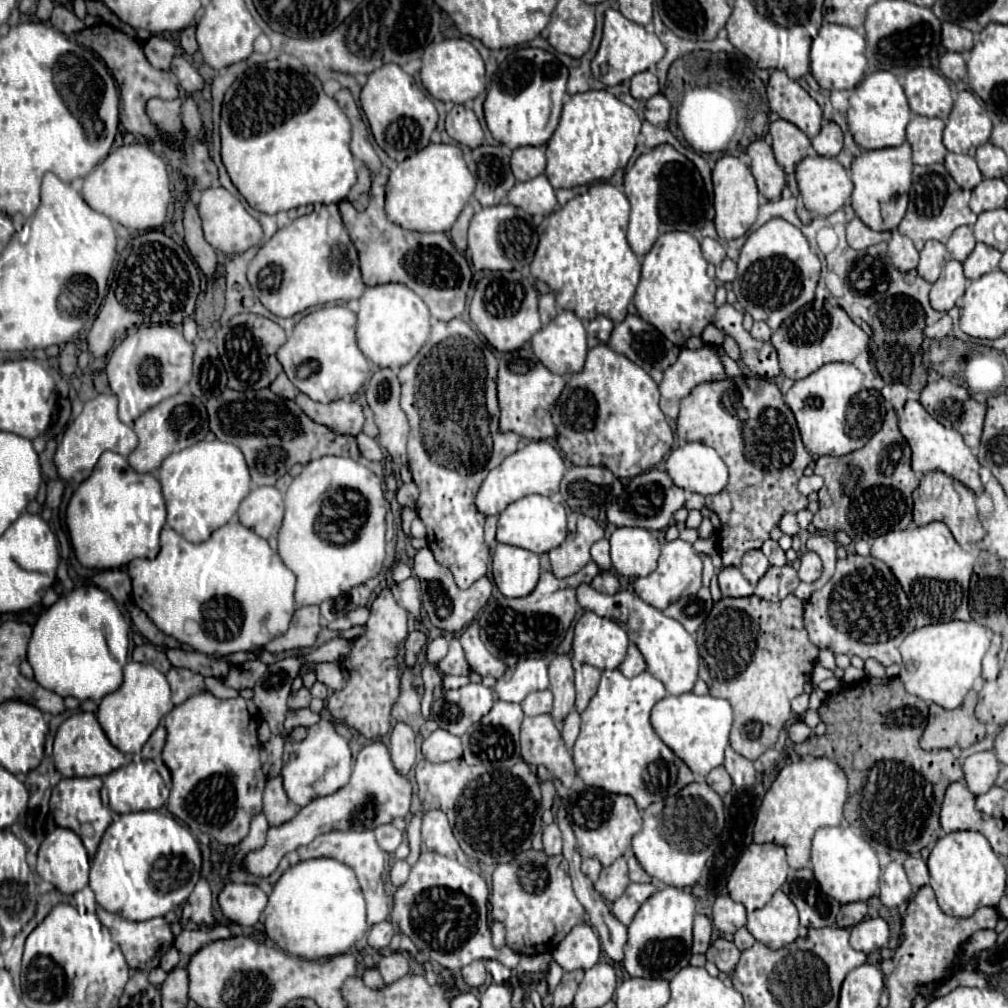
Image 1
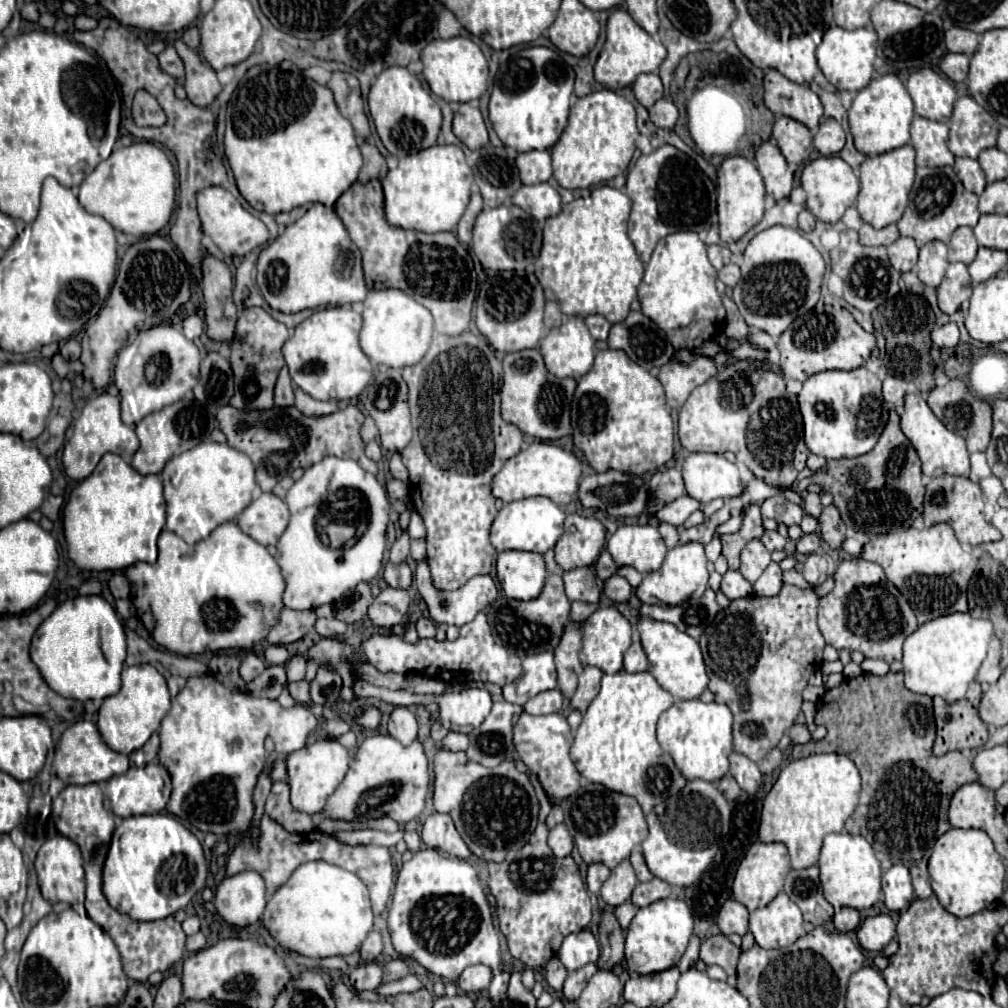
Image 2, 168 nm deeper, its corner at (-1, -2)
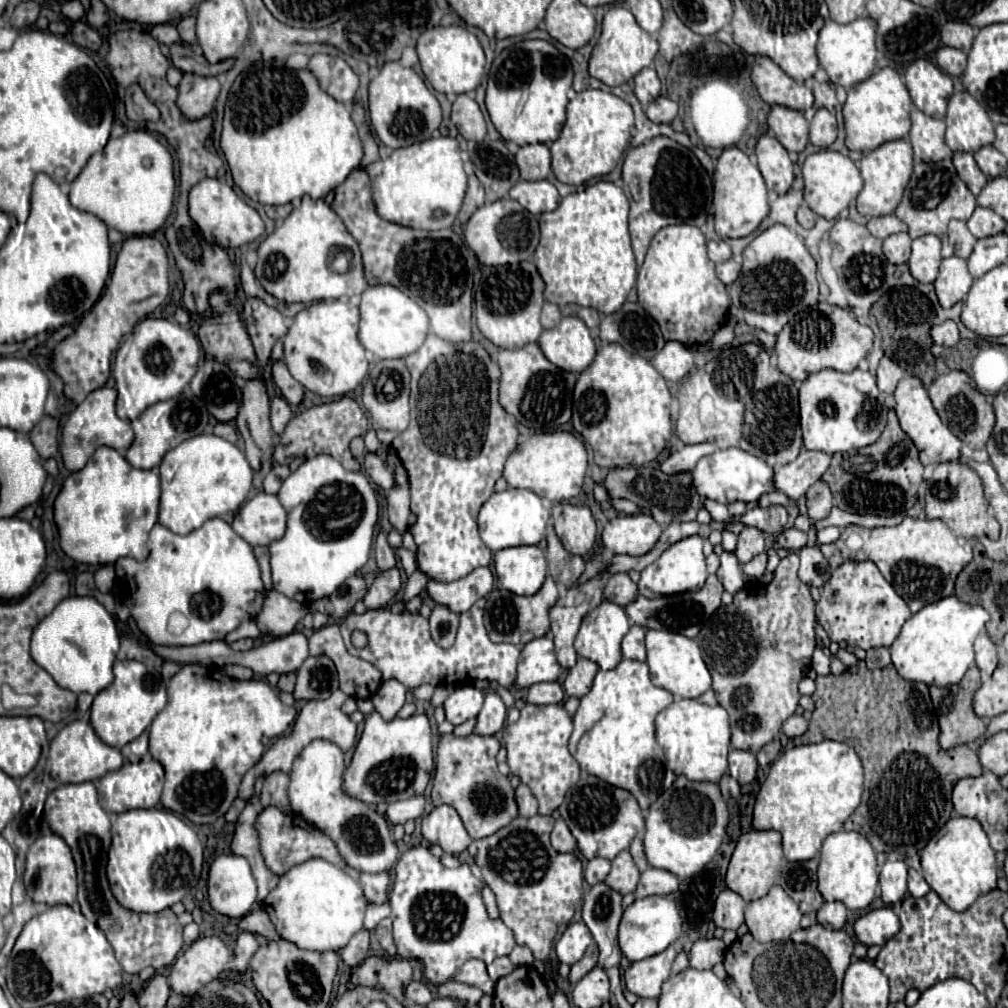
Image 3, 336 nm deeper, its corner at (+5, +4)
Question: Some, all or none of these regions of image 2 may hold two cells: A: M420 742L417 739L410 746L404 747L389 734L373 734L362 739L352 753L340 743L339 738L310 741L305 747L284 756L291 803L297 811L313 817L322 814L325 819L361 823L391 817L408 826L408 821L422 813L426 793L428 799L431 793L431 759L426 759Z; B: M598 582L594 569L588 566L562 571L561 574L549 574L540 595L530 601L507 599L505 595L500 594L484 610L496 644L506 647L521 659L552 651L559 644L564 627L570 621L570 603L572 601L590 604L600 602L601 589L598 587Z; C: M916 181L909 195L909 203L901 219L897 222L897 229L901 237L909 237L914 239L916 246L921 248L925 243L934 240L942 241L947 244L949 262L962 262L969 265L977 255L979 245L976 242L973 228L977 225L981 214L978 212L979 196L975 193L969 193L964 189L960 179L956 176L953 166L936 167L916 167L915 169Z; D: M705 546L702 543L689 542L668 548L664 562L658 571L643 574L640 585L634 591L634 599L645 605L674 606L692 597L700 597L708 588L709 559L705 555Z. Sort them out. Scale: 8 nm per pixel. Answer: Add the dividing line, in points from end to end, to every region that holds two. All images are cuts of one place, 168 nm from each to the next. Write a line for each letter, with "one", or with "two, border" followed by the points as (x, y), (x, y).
A: two, border (352, 753), (346, 773), (339, 785), (325, 799), (320, 811), (321, 813)
B: two, border (561, 574), (564, 592), (570, 602)
C: two, border (972, 228), (967, 225), (960, 226), (950, 236), (947, 244)
D: one

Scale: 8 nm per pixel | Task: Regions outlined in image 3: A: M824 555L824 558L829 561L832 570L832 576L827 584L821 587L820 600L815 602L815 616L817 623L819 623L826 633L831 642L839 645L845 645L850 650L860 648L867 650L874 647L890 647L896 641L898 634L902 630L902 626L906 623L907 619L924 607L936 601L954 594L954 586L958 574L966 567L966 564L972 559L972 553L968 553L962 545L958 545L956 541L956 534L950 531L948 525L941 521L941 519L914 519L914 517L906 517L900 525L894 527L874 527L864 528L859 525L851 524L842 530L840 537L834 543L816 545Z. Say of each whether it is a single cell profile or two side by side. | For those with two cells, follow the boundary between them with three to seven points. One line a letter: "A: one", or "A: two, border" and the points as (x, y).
A: two, border (832, 570), (846, 560), (871, 560), (883, 578), (907, 604), (912, 613)

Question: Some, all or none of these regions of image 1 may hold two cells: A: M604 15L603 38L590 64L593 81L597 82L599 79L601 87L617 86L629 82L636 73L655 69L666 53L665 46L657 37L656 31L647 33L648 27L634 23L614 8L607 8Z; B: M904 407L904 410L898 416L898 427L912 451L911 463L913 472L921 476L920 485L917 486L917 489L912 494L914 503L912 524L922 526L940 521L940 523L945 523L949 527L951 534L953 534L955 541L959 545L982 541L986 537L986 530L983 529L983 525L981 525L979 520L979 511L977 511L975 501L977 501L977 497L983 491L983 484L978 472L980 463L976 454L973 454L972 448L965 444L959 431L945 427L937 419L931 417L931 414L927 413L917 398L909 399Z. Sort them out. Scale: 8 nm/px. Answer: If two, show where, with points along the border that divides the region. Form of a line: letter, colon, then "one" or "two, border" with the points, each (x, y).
A: one
B: two, border (920, 475), (929, 470), (941, 470), (962, 482), (977, 496)

